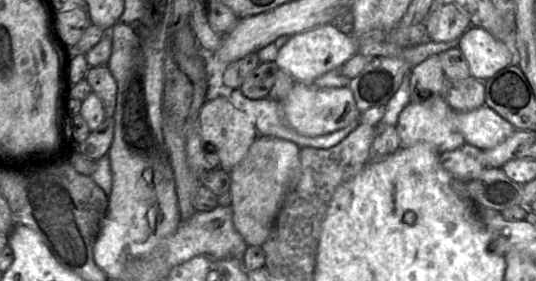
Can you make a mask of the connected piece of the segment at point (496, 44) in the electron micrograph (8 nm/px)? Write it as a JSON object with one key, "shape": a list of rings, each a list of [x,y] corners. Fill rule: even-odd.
{"shape":[[[470,27],[460,37],[457,47],[464,55],[472,77],[486,81],[513,63],[505,43],[481,27]]]}

